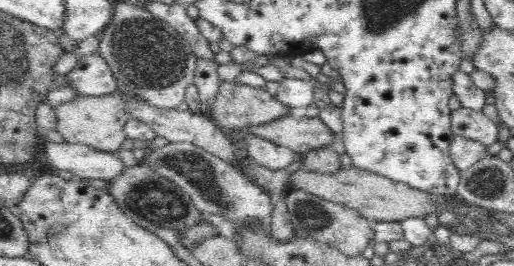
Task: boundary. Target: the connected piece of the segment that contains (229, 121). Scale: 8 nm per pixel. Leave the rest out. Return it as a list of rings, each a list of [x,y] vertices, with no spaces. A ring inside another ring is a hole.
[[[222,81],[218,87],[218,93],[214,97],[214,103],[206,107],[210,111],[210,117],[214,123],[220,127],[230,127],[230,129],[246,129],[252,125],[262,125],[262,123],[272,123],[278,117],[286,117],[288,107],[282,105],[276,97],[272,97],[266,89],[256,89],[238,81]]]

